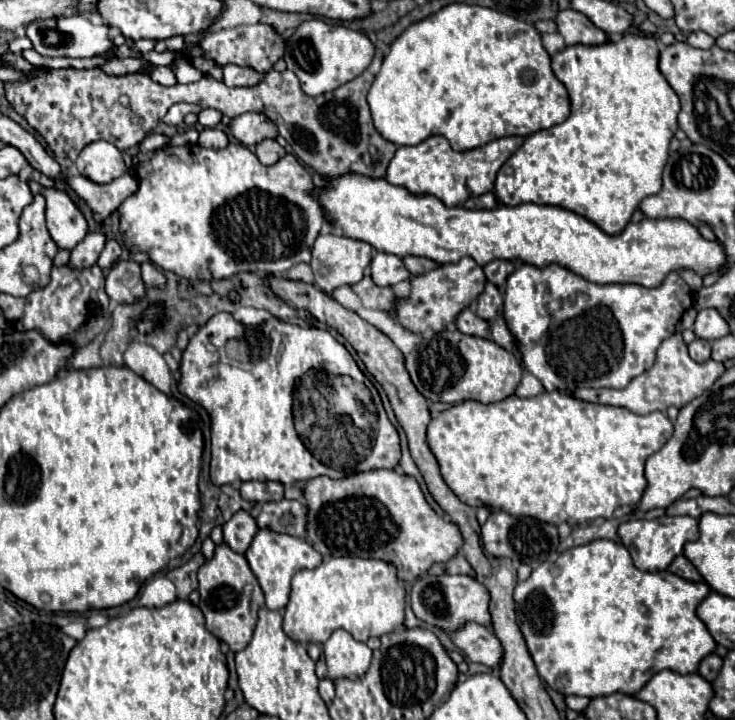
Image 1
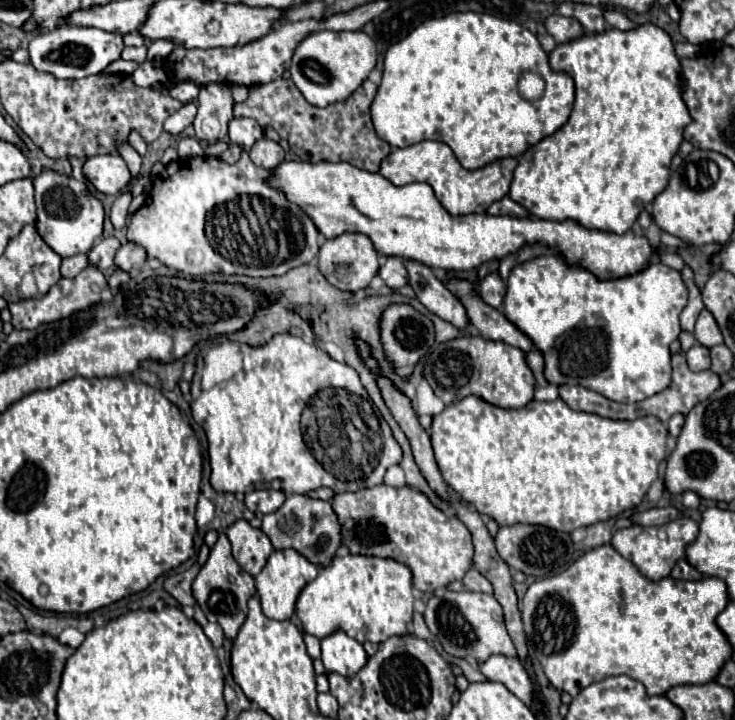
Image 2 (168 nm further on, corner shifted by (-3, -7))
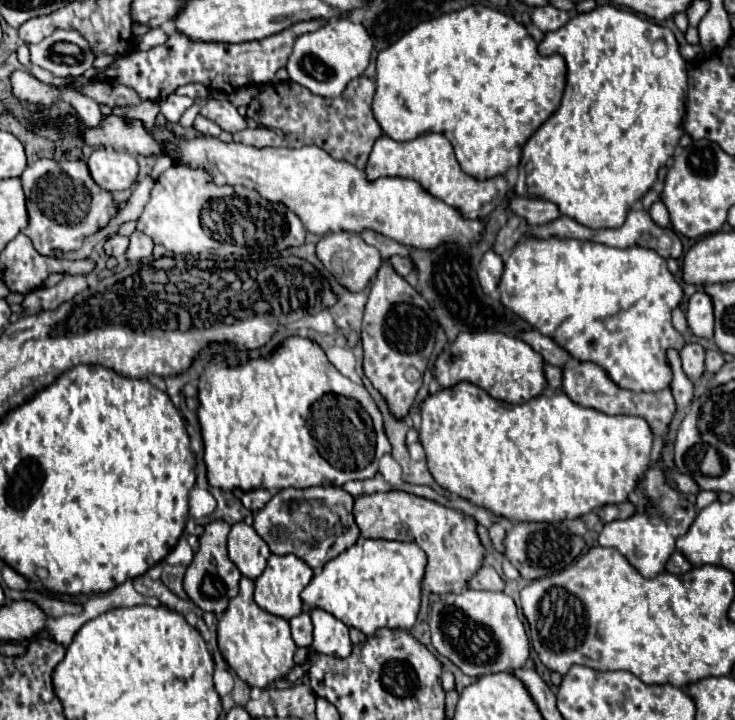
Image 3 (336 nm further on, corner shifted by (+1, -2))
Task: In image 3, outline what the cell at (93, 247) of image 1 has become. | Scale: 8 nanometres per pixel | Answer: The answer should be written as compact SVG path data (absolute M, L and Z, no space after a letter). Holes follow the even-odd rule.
M110 236L104 244L104 252L106 256L116 256L116 258L122 258L122 254L126 252L128 248L128 238L126 236Z

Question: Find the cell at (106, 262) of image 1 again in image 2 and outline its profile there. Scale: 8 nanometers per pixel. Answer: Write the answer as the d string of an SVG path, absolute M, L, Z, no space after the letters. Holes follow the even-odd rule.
M126 243L120 247L116 259L114 259L116 267L122 271L132 271L132 269L142 269L146 263L146 251L144 247L136 245L136 243Z

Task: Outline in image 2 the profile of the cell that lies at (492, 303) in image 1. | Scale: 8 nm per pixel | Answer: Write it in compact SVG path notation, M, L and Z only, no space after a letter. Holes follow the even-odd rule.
M490 273L482 279L480 297L484 303L488 303L492 307L500 307L504 301L504 293L506 293L506 283L498 273Z

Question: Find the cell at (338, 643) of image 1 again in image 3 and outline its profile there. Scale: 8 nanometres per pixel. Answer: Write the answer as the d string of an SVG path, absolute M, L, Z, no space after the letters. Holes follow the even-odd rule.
M314 610L312 612L312 622L314 622L314 642L312 648L320 654L336 656L336 658L348 658L352 650L348 626L334 618L332 614L324 610Z

